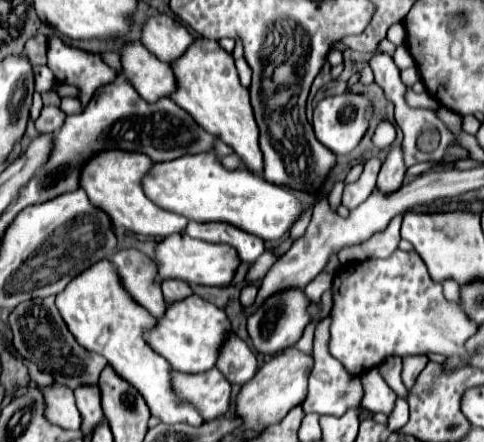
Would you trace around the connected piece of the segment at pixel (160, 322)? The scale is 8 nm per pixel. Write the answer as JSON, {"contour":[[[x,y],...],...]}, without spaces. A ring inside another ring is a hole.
{"contour":[[[190,295],[170,303],[166,307],[166,313],[156,319],[156,325],[144,331],[144,339],[158,355],[170,363],[172,369],[182,373],[204,373],[216,365],[216,351],[226,339],[228,331],[230,323],[222,309],[198,295]]]}

